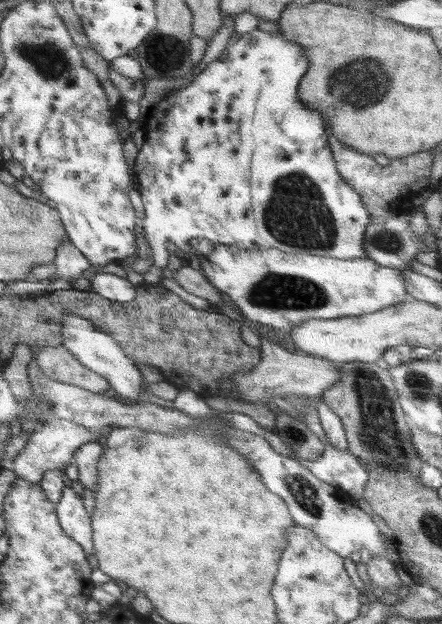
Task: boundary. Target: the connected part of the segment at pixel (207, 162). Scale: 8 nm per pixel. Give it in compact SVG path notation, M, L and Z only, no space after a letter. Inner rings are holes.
M259 28L247 32L235 39L235 42L226 45L229 52L224 60L210 62L206 69L197 74L193 81L185 89L177 87L165 98L157 103L157 113L145 125L146 140L138 151L133 174L136 176L136 189L140 192L143 201L145 216L139 224L151 246L151 257L153 266L143 274L144 282L149 286L160 287L163 282L163 269L168 265L164 248L164 242L171 241L180 248L183 257L197 256L197 251L189 243L193 238L205 238L223 245L241 246L248 250L262 250L275 248L283 253L295 254L299 251L302 254L319 255L319 257L333 257L333 259L369 259L365 248L363 248L363 235L369 225L370 213L363 206L361 196L348 184L339 174L328 144L329 126L322 113L306 107L298 96L298 87L301 79L307 73L309 58L305 54L305 48L301 43L281 36L259 30Z

